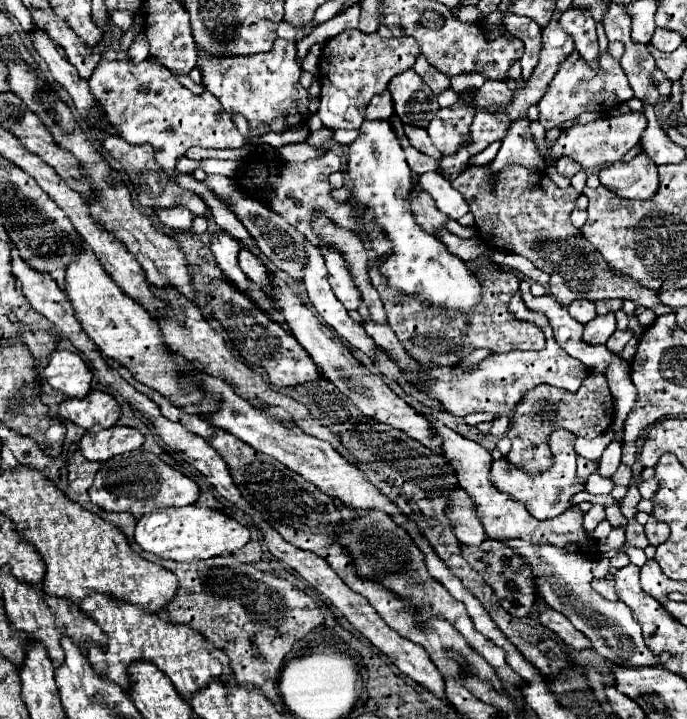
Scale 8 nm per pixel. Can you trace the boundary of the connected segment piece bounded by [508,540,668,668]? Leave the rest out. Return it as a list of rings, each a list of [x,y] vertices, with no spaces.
[[[512,540],[508,542],[508,546],[514,548],[516,554],[524,556],[526,562],[532,564],[536,588],[544,596],[546,604],[558,610],[560,614],[564,614],[578,630],[582,630],[592,642],[592,648],[600,656],[604,656],[606,660],[618,666],[632,666],[632,668],[640,668],[640,666],[660,666],[662,668],[664,666],[664,660],[668,660],[668,654],[662,652],[654,656],[654,652],[646,648],[642,632],[640,632],[640,624],[630,614],[630,608],[622,604],[620,600],[610,602],[598,596],[590,588],[590,582],[594,576],[590,572],[592,560],[588,556],[566,554],[564,550],[558,550],[548,544],[530,544],[522,540]]]

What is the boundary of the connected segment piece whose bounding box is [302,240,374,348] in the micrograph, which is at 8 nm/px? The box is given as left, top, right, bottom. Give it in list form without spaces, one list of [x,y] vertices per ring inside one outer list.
[[[306,240],[306,268],[302,268],[302,274],[308,298],[324,322],[332,326],[342,338],[346,338],[354,348],[374,348],[374,340],[348,316],[346,308],[342,308],[342,302],[334,296],[328,284],[324,258],[318,246],[314,246],[310,240]]]

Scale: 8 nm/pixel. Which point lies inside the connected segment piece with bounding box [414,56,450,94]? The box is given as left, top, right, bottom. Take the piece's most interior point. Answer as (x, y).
(434, 79)

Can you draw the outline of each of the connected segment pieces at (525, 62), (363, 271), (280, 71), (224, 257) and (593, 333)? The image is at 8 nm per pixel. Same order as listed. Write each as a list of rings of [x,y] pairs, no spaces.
[[[504,14],[504,26],[508,34],[524,42],[524,56],[520,58],[520,64],[522,64],[522,78],[528,78],[534,66],[538,64],[538,54],[542,48],[540,26],[534,24],[534,20],[516,14]]]
[[[320,210],[312,212],[312,232],[318,236],[320,244],[324,248],[330,250],[338,250],[350,270],[350,276],[356,284],[356,288],[362,294],[362,300],[366,302],[368,310],[370,310],[370,318],[376,324],[386,324],[386,312],[382,306],[382,300],[378,296],[378,292],[374,290],[374,286],[370,284],[368,278],[368,250],[364,246],[364,242],[350,230],[344,230],[342,226],[330,222],[330,218],[322,216]]]
[[[278,38],[270,52],[234,58],[204,58],[200,72],[206,90],[220,100],[228,114],[242,114],[252,130],[268,124],[272,132],[284,132],[304,124],[310,118],[310,100],[306,90],[300,86],[302,68],[296,56],[296,42]]]
[[[218,236],[212,240],[210,250],[216,256],[216,262],[222,268],[222,272],[236,284],[238,290],[248,294],[250,292],[250,280],[246,280],[246,274],[242,272],[242,268],[238,268],[240,242],[234,240],[232,236]]]
[[[608,312],[608,314],[598,314],[594,320],[590,320],[590,324],[584,326],[584,342],[590,342],[590,344],[604,344],[610,334],[616,330],[616,320],[614,320],[614,314]]]

